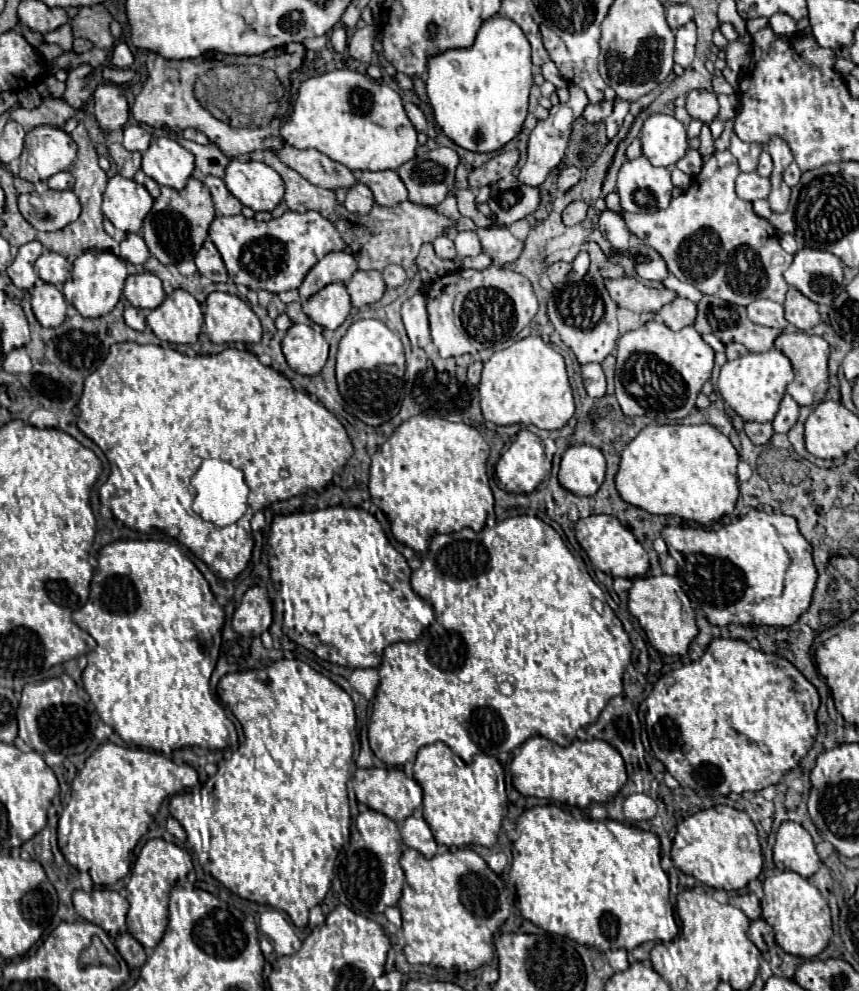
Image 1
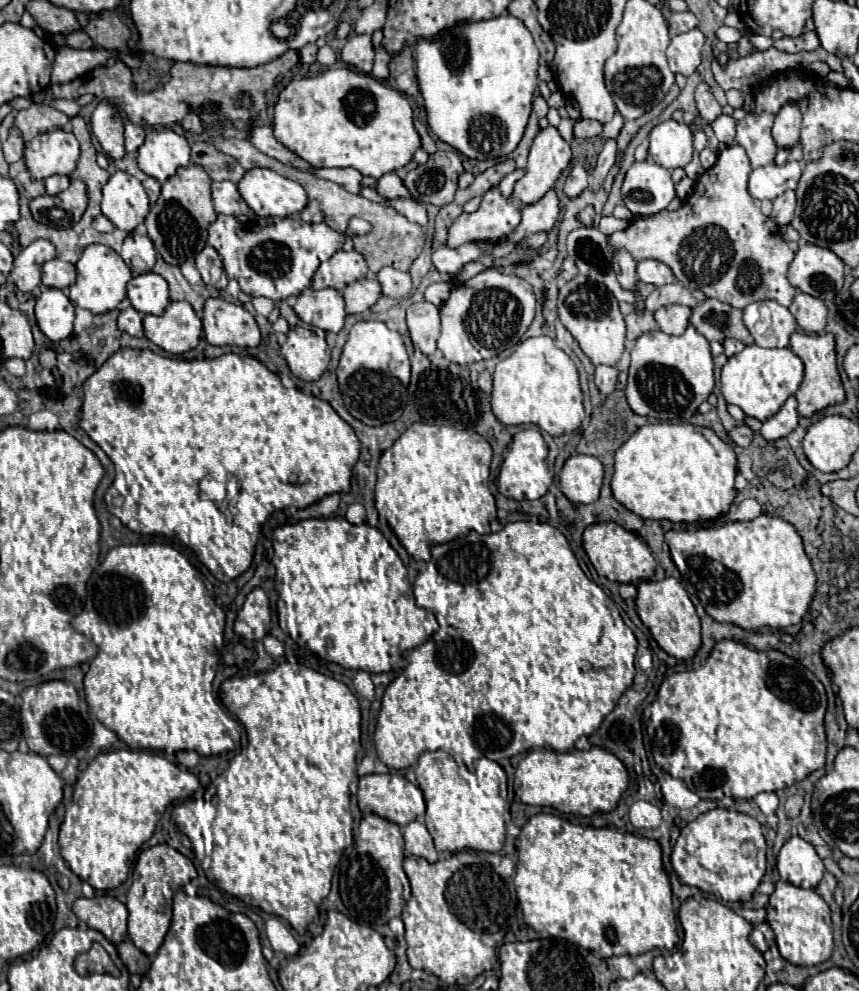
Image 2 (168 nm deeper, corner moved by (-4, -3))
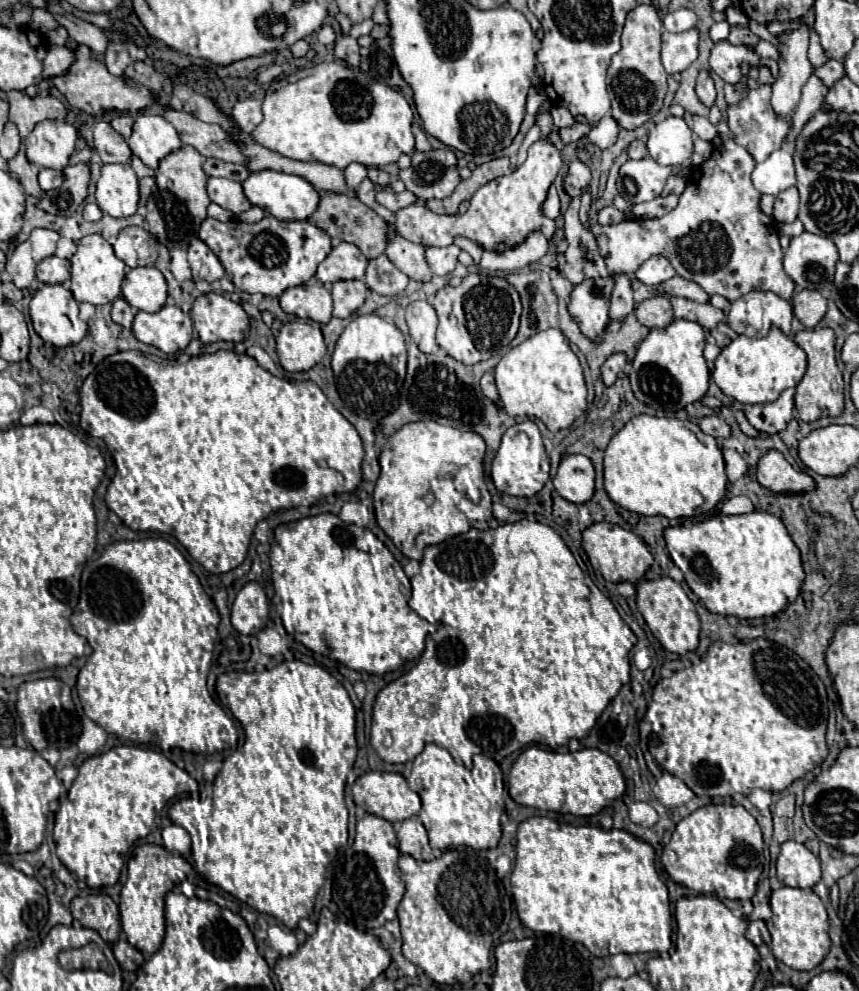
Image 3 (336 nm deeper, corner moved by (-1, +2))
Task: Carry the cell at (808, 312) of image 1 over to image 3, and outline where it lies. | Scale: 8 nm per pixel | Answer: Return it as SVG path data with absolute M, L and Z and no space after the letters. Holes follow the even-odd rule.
M802 290L794 296L794 316L806 326L814 328L826 314L826 298L818 290Z

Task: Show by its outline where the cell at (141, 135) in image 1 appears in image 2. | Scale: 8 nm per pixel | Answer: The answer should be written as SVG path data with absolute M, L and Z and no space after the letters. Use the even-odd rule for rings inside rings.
M127 123L125 125L125 149L129 153L135 153L145 141L145 129L135 125L135 123Z

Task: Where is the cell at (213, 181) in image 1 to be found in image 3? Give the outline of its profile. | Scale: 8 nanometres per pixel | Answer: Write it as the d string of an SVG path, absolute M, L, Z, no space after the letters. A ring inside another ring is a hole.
M208 178L208 196L212 202L230 210L236 216L250 210L252 206L242 192L242 184L228 178Z

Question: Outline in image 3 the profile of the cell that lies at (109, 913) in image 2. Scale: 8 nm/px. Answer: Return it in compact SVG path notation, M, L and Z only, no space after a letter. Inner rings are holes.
M106 894L78 896L70 904L72 916L90 930L96 930L104 942L114 944L120 936L120 912L118 906Z

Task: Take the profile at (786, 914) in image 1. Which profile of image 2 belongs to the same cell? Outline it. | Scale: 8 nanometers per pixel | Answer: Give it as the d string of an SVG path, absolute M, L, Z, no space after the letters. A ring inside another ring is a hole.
M789 881L775 883L775 891L767 905L767 923L775 931L775 941L783 959L793 965L817 965L833 953L831 909L815 889L803 889Z

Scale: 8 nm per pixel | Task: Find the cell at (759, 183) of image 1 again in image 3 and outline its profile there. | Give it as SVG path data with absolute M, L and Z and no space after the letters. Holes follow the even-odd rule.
M784 148L772 152L764 162L758 162L752 172L752 182L758 192L776 196L796 184L792 154Z

